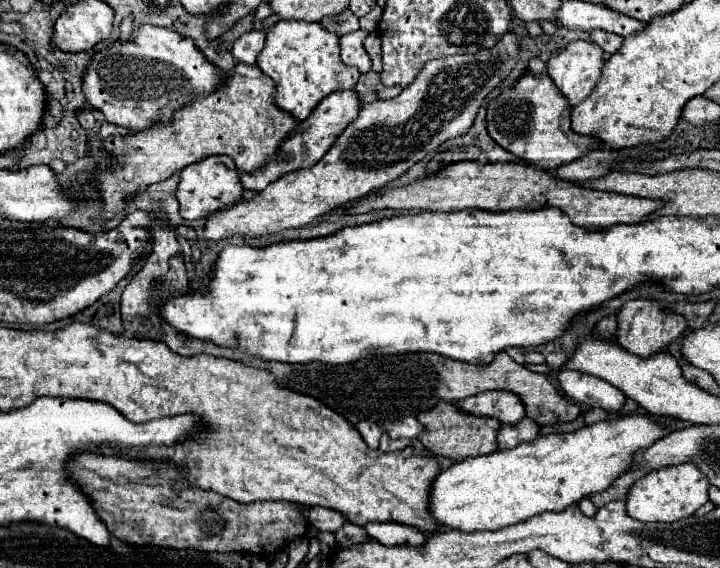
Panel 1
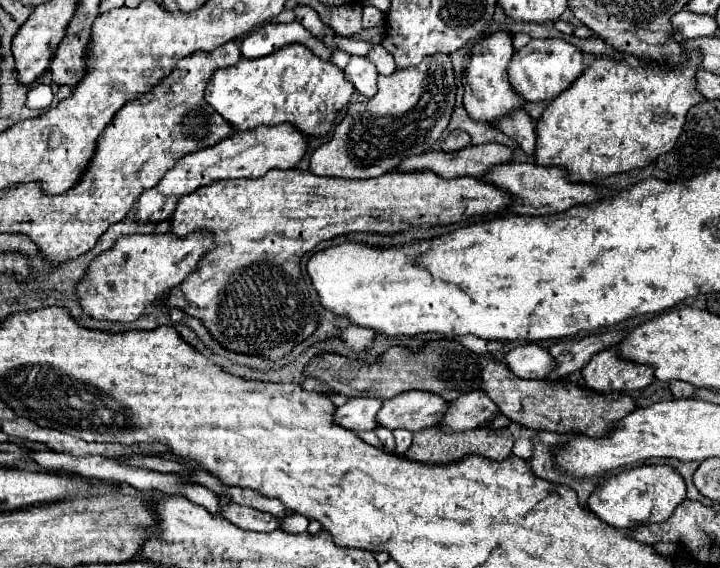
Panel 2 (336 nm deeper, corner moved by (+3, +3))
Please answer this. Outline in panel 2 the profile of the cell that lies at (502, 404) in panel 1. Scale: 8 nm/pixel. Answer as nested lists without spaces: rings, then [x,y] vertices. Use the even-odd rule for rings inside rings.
[[[403,392],[391,400],[383,400],[383,410],[379,410],[379,426],[385,426],[389,430],[405,428],[405,430],[421,430],[423,426],[437,424],[443,414],[449,410],[449,402],[443,400],[439,394],[431,392]]]

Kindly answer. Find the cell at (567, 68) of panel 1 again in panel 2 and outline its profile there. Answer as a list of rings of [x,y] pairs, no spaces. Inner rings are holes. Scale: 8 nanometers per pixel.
[[[561,38],[531,40],[525,48],[515,52],[515,58],[507,72],[511,78],[511,86],[515,86],[527,102],[549,102],[557,98],[557,94],[567,90],[583,72],[583,52]]]

